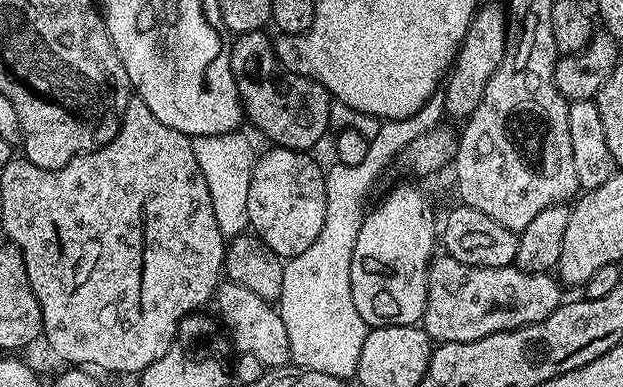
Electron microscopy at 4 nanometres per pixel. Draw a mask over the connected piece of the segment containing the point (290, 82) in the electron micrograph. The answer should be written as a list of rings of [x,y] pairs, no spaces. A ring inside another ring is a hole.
[[[263,30],[240,34],[234,39],[235,46],[230,47],[231,71],[246,121],[251,121],[268,138],[268,143],[290,150],[314,151],[314,146],[331,126],[332,97],[314,78],[286,70],[277,60],[272,39],[265,35]]]

